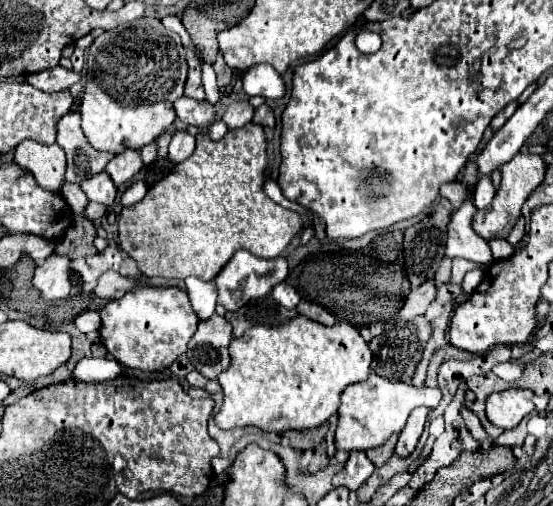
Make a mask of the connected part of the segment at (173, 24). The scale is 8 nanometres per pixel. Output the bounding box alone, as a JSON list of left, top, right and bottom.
[161,16,200,56]

